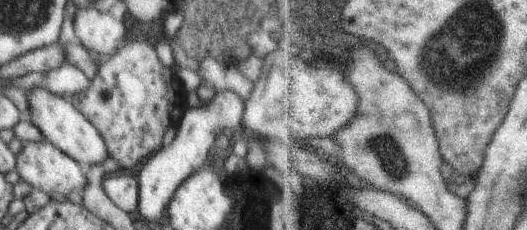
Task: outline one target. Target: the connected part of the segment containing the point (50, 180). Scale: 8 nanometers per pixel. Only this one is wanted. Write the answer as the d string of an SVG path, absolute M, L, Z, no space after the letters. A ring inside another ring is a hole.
M34 141L22 144L22 149L16 154L16 166L20 179L28 183L32 188L38 188L44 192L65 198L70 192L82 193L88 184L86 170L76 160L66 156L62 150L54 148L48 141Z

